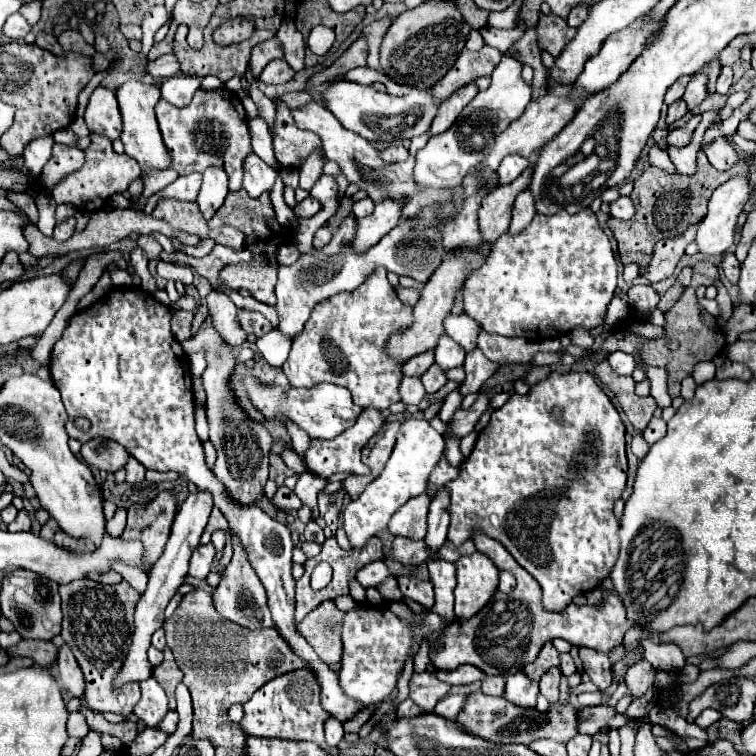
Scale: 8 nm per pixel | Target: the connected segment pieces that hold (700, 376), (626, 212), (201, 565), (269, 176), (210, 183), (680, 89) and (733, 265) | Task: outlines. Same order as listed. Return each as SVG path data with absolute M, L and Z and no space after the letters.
M699 362L695 368L693 368L693 380L697 382L697 384L703 384L703 382L707 382L707 380L711 380L711 378L715 378L715 364L713 362Z
M623 196L623 198L615 200L615 202L611 202L611 204L609 204L609 214L611 214L613 218L619 218L619 220L629 220L629 218L635 214L635 208L633 208L633 204L631 204L631 198Z
M213 544L199 546L199 548L193 552L193 556L191 556L191 564L189 564L189 576L191 576L191 578L199 578L199 580L203 580L203 578L209 574L209 570L211 570L213 558L215 558Z
M249 154L243 162L243 188L249 192L249 196L261 196L263 192L269 192L275 184L277 172L267 166L257 154Z
M207 168L203 172L203 186L197 196L197 204L205 220L211 220L213 214L221 208L227 192L227 174L223 168Z
M693 74L675 80L675 84L671 84L671 88L669 88L667 94L665 94L665 104L673 104L673 102L677 102L677 100L683 96L683 92L685 92L685 88L687 88L687 84L689 84L691 80L693 80Z
M727 252L727 254L723 256L723 260L721 260L721 268L723 268L723 274L725 274L725 278L727 278L729 282L733 282L733 284L739 282L739 270L741 270L741 264L737 262L735 254Z

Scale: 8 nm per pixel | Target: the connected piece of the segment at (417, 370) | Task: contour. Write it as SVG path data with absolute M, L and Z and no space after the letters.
M427 350L427 352L421 352L419 356L413 356L411 360L405 362L403 366L403 374L405 376L423 376L429 366L435 364L435 350Z

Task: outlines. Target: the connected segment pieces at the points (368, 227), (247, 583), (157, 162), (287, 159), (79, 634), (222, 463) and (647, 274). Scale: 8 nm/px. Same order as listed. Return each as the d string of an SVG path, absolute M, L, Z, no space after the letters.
M403 198L401 200L381 200L375 204L375 212L367 218L357 220L357 236L353 248L365 252L369 246L377 244L401 218Z
M229 530L227 532L231 536L231 546L233 546L233 558L231 562L227 564L227 568L223 570L221 574L221 580L217 584L217 588L213 590L213 604L215 604L215 610L227 618L227 620L233 620L235 624L243 626L243 628L271 628L273 626L273 620L271 620L271 614L269 614L269 608L265 606L265 600L267 600L267 594L265 594L265 588L261 584L261 580L257 578L255 570L251 568L249 560L247 560L247 552L243 550L243 544L237 540L237 536Z
M131 80L131 82L127 82L125 86L119 88L117 100L119 100L121 116L123 116L121 142L123 142L125 154L139 162L143 174L147 170L167 170L171 166L171 156L169 156L169 152L167 152L167 148L161 140L161 132L159 132L155 112L153 112L153 106L157 104L153 100L159 100L159 88L145 86L139 80Z
M277 106L275 136L273 136L275 158L283 168L301 168L313 150L321 150L321 138L313 132L303 132L291 124L291 112L287 106Z
M87 578L61 586L59 594L63 600L61 636L73 650L85 674L87 706L97 712L113 712L127 718L133 712L135 704L141 700L139 684L129 684L127 688L121 688L121 692L111 692L111 680L115 678L115 672L119 672L119 668L123 666L123 660L131 646L131 632L135 628L133 612L141 594L135 588L131 588L125 580L111 586Z
M207 316L205 324L199 328L199 332L193 338L183 342L183 350L189 354L205 352L205 360L207 360L207 368L201 378L207 392L205 414L209 424L209 440L217 450L213 474L223 484L223 488L227 490L227 496L231 496L233 502L241 506L251 506L259 498L263 498L263 486L269 476L269 450L271 450L273 438L263 424L251 420L237 404L237 398L229 386L231 374L237 366L237 356L233 354L231 346L221 338L221 334L213 328L211 316Z
M697 224L689 226L681 236L657 242L655 256L653 256L651 264L645 268L643 280L647 280L647 282L659 282L659 280L665 280L665 278L673 276L673 270L675 270L677 262L685 254L687 244L695 240L695 234L697 234Z

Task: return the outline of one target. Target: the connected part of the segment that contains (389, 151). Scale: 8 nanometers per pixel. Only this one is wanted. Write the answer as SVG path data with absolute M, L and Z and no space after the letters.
M395 144L395 146L389 146L381 152L381 158L387 160L387 162L403 162L407 158L407 148L401 146L401 144Z

